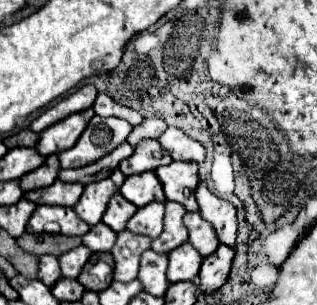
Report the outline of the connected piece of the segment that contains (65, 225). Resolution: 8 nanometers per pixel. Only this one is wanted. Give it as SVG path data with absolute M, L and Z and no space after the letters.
M37 206L33 212L31 220L27 222L27 232L29 234L63 234L63 236L83 236L89 232L89 224L79 220L75 216L73 208L47 208L47 206Z

